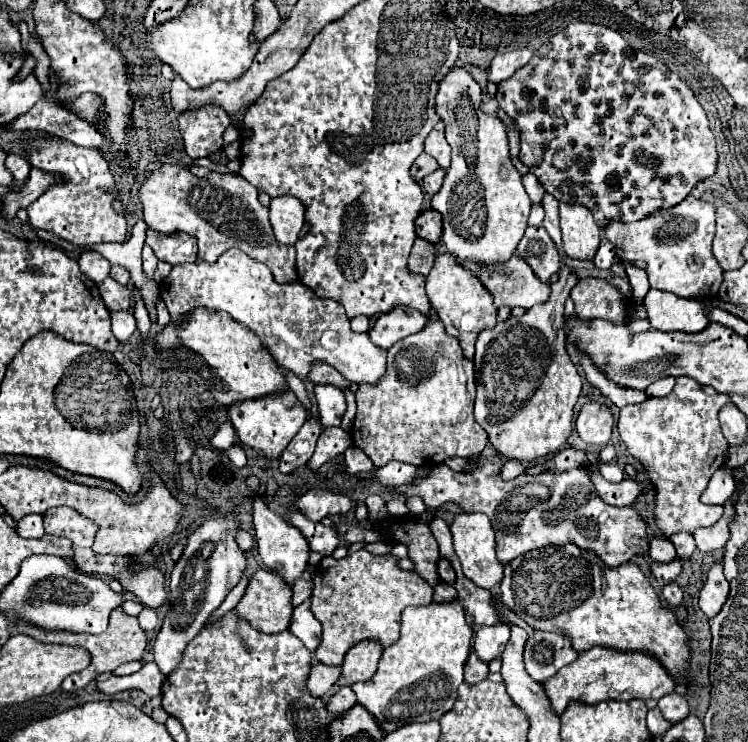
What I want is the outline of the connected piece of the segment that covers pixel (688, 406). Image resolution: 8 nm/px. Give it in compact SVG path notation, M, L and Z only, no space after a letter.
M678 378L668 396L648 398L642 404L620 410L618 432L630 454L648 468L650 480L656 486L656 524L666 536L712 526L724 514L722 506L702 504L700 494L706 490L710 476L724 466L728 442L720 430L718 410L728 402L726 394L708 396L696 380Z

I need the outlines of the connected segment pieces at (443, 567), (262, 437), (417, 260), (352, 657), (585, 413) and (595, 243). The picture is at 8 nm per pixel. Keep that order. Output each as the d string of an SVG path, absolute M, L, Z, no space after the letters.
M440 558L438 574L440 574L442 582L446 582L446 584L454 584L454 580L456 580L456 574L454 574L454 570L452 570L452 566L450 566L450 562L446 558Z
M290 390L276 394L276 396L264 396L258 400L244 400L244 402L232 404L228 408L228 414L230 414L230 422L236 428L240 442L244 446L254 448L256 452L260 452L266 458L280 456L306 420L306 410L302 408L298 398Z
M416 238L410 258L408 258L408 270L414 274L428 276L432 264L434 264L434 258L436 258L436 246L430 244L428 240Z
M364 640L364 642L358 642L356 646L352 646L344 658L342 674L336 684L352 686L354 682L370 680L376 674L382 652L384 652L384 648L372 640Z
M586 402L576 418L576 432L590 448L602 448L608 444L614 428L612 412L606 404Z
M560 202L560 230L568 258L594 260L600 246L600 226L586 206Z

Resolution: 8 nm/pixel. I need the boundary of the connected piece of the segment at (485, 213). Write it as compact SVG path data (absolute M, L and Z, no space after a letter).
M452 68L440 82L436 112L446 124L446 140L452 148L452 166L446 170L440 192L432 198L432 208L444 218L442 242L458 260L502 264L522 240L532 206L508 156L506 126L480 110L480 86L464 68Z

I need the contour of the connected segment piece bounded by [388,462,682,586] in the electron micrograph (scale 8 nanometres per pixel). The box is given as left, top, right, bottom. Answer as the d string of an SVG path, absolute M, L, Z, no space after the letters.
M486 462L480 464L474 472L454 472L446 464L438 464L432 472L416 484L402 484L396 488L388 488L390 492L404 496L420 496L428 508L440 508L442 504L456 504L464 512L482 512L492 520L498 542L498 560L508 564L516 556L528 550L544 548L544 546L564 546L576 544L578 548L594 550L602 562L610 568L616 568L628 562L632 556L642 554L652 568L658 584L674 582L682 570L680 560L672 560L666 564L654 564L648 556L648 536L646 524L642 516L632 506L610 506L606 504L592 480L588 466L572 468L566 472L544 472L538 476L522 474L510 482L500 478L502 464Z

